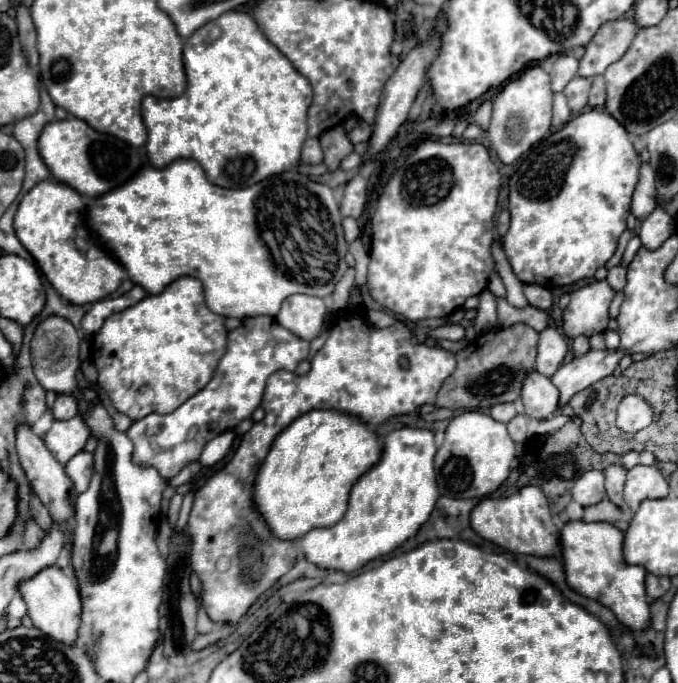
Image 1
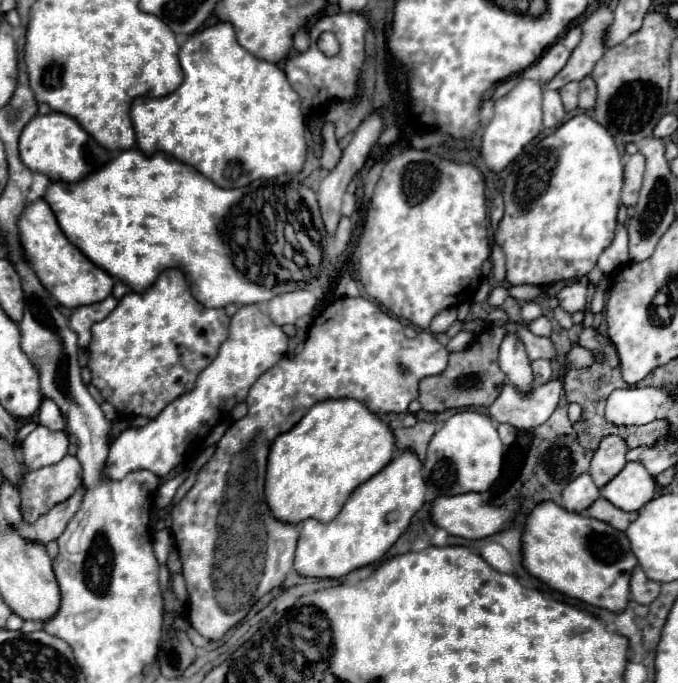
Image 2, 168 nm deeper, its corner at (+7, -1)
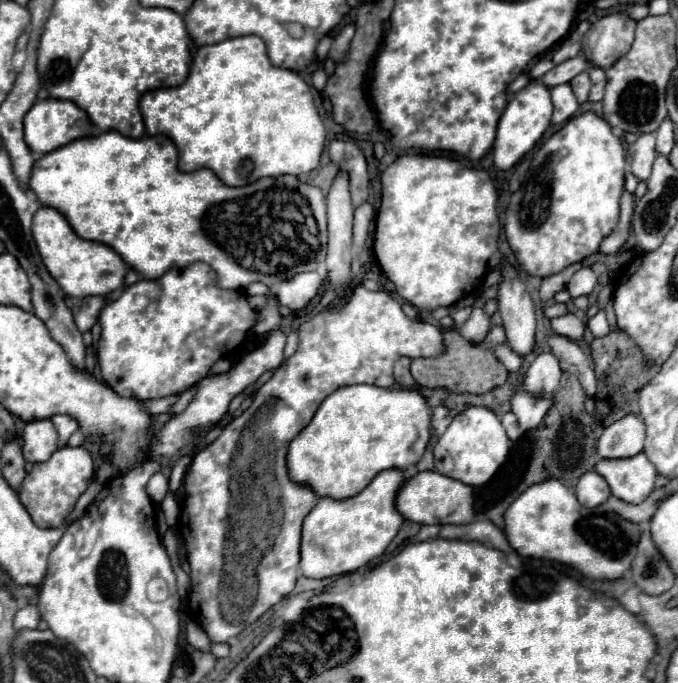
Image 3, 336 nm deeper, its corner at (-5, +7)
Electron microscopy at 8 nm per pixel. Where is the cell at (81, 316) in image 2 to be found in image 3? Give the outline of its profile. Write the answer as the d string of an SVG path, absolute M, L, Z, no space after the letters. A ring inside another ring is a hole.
M88 296L88 298L82 298L72 308L76 326L82 332L88 332L96 324L96 320L98 320L98 316L100 316L100 312L102 312L104 306L106 306L106 298L104 296Z

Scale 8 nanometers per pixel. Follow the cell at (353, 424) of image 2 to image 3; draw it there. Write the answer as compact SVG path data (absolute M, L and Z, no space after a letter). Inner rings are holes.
M352 384L342 386L332 392L314 414L312 422L298 432L290 442L286 464L290 480L302 488L310 488L316 498L348 500L360 494L372 478L388 468L412 468L426 450L430 438L430 408L424 396L416 390L402 388L378 388L370 384Z

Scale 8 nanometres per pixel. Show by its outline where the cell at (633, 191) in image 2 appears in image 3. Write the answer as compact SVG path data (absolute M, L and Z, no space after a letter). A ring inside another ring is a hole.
M644 134L640 136L628 150L628 164L630 172L640 180L648 180L652 172L652 164L656 158L656 138L654 134Z

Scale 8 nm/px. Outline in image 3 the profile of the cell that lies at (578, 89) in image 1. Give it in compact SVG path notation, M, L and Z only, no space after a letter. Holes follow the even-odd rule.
M582 72L580 76L572 78L572 80L570 80L570 86L572 86L574 96L576 96L576 100L578 100L580 104L588 100L588 92L590 92L590 86L592 86L588 72Z

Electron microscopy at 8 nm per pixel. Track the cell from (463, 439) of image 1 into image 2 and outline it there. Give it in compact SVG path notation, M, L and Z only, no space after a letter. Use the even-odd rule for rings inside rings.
M464 410L454 414L432 436L424 460L424 482L436 496L454 496L466 492L486 492L502 468L504 444L490 416Z

